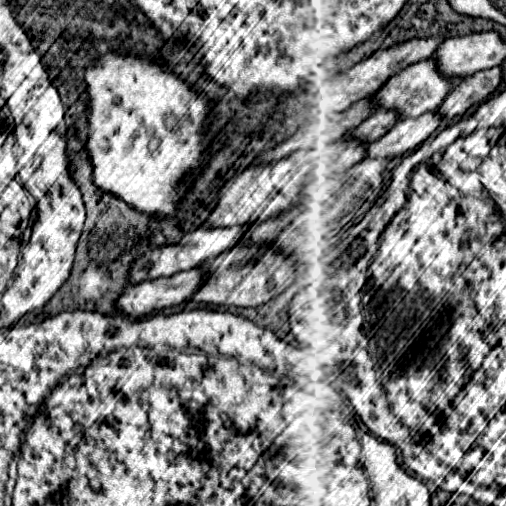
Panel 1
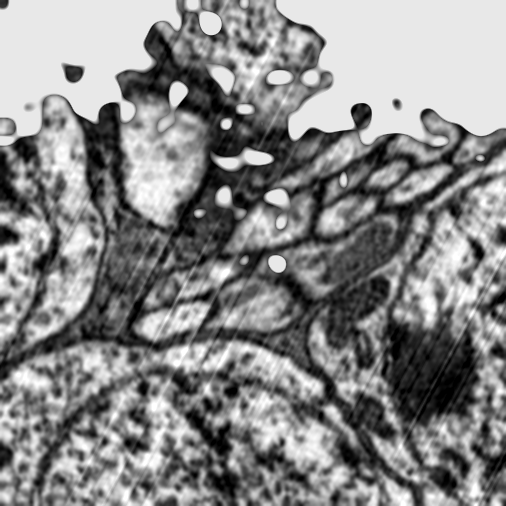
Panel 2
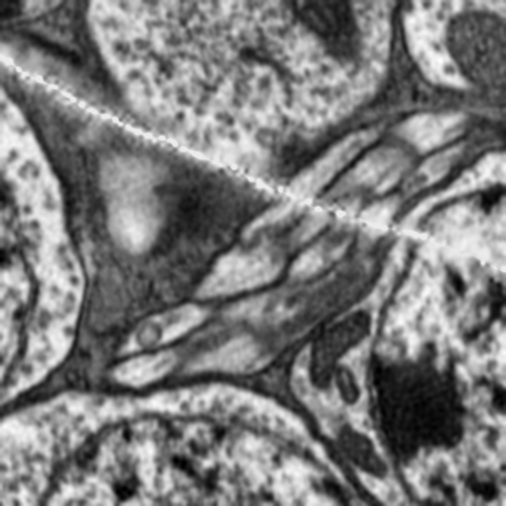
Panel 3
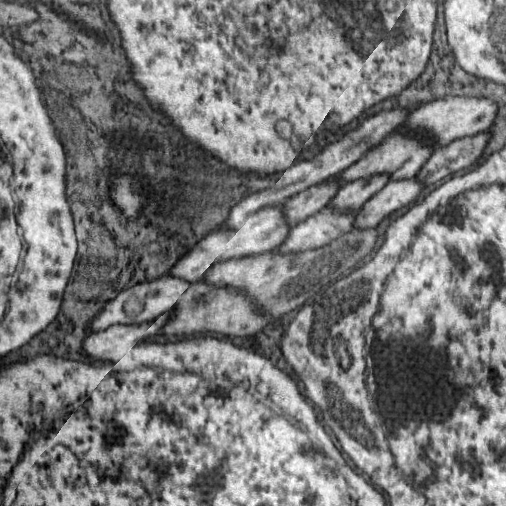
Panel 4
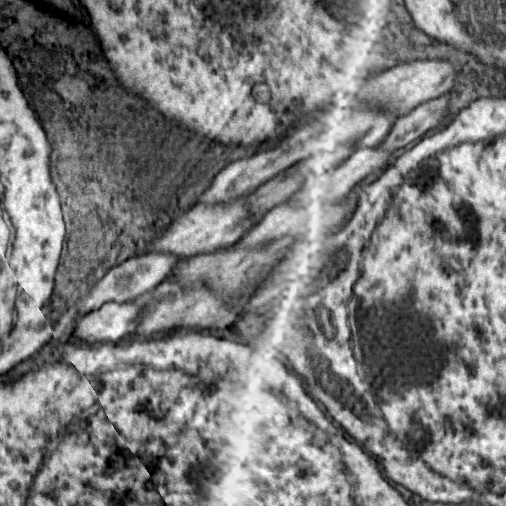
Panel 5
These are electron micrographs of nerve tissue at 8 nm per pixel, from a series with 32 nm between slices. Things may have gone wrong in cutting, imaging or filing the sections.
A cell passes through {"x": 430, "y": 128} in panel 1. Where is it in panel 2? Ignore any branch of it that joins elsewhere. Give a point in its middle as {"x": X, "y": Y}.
{"x": 423, "y": 182}

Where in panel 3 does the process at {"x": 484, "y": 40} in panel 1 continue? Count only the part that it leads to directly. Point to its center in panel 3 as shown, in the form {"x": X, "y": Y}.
{"x": 424, "y": 132}

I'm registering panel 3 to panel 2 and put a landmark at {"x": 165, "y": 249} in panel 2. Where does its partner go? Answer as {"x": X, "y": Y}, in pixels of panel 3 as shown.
{"x": 145, "y": 294}

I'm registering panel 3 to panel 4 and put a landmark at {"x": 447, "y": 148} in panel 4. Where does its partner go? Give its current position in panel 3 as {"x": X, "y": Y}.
{"x": 418, "y": 165}

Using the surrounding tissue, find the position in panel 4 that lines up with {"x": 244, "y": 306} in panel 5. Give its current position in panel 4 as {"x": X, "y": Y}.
{"x": 265, "y": 317}

